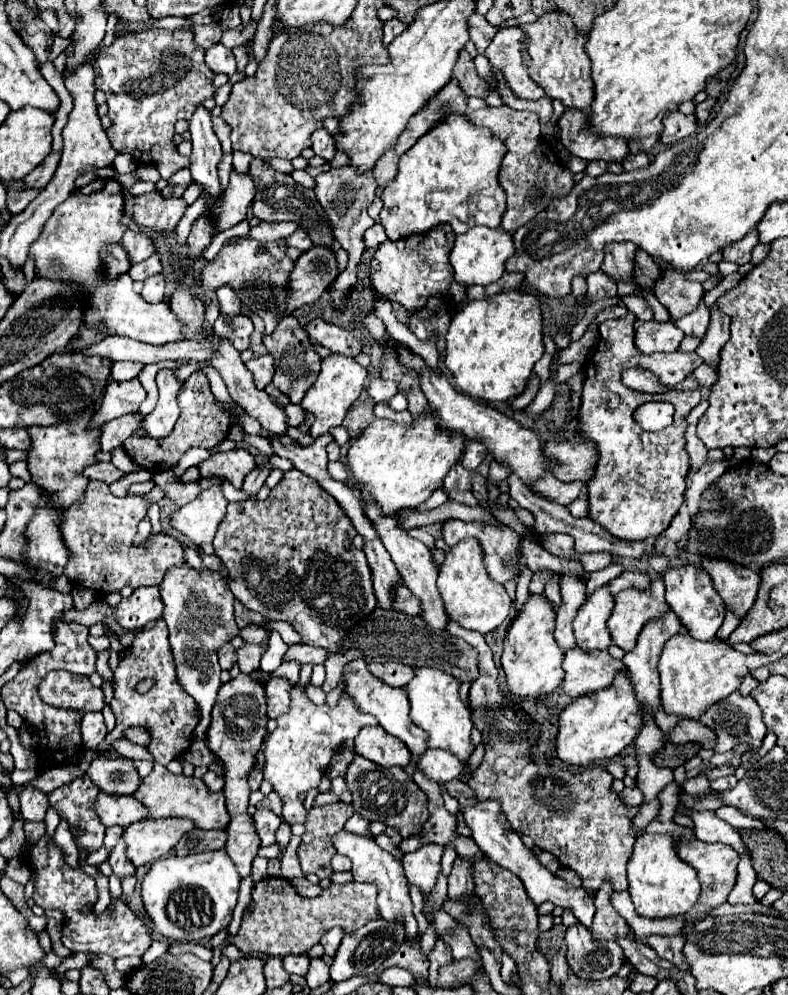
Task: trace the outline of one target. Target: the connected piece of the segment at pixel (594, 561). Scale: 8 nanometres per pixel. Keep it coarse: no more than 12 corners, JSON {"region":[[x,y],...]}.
{"region":[[608,552],[578,556],[586,572],[596,572],[612,562]]}

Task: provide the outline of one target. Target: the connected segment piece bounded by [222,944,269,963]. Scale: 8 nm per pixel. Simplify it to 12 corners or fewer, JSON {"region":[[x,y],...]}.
{"region":[[228,945],[222,952],[230,962],[241,958],[259,957],[267,959],[262,954],[243,954],[233,945]]}

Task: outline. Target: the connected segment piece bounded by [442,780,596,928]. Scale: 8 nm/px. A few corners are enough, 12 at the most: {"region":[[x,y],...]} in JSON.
{"region":[[462,780],[442,784],[460,804],[474,842],[524,882],[536,906],[550,900],[586,928],[594,896],[536,860],[498,800]]}

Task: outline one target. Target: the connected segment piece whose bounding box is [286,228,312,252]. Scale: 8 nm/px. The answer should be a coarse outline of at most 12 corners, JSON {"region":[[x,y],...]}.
{"region":[[298,228],[286,238],[288,246],[294,246],[302,252],[312,248],[306,232]]}

